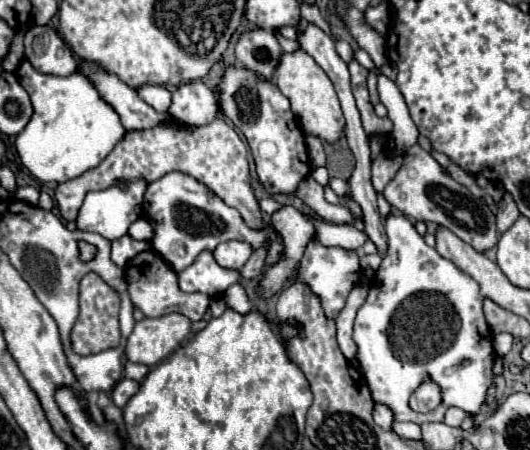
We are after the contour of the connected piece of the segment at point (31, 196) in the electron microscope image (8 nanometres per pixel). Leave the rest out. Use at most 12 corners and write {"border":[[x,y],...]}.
{"border":[[18,188],[16,198],[26,200],[36,206],[38,190],[32,188]]}

